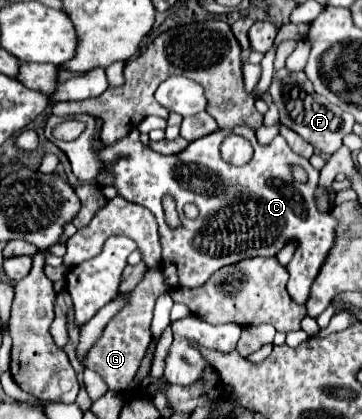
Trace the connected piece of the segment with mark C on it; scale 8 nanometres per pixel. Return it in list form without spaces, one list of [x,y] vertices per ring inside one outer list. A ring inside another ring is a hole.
[[[75,114],[75,116],[69,116],[69,118],[75,118],[75,120],[81,120],[87,124],[87,130],[81,134],[79,140],[75,142],[63,142],[63,140],[55,140],[51,130],[55,124],[63,122],[61,116],[49,116],[47,120],[47,126],[45,126],[45,136],[47,140],[51,140],[55,146],[59,146],[65,156],[69,158],[71,162],[71,170],[73,174],[81,180],[81,182],[93,182],[101,172],[107,172],[107,174],[113,174],[113,186],[117,188],[119,196],[129,200],[129,202],[135,202],[139,206],[145,206],[147,210],[153,212],[153,216],[157,218],[157,224],[159,224],[159,240],[161,240],[161,262],[163,262],[163,276],[165,276],[165,284],[169,288],[199,288],[203,286],[213,272],[217,272],[219,268],[227,266],[227,264],[235,264],[235,262],[241,262],[243,258],[255,258],[255,256],[275,256],[283,244],[291,238],[297,240],[297,250],[295,250],[295,256],[293,260],[289,262],[289,284],[287,284],[287,290],[291,294],[291,298],[295,298],[295,302],[305,302],[307,300],[307,294],[309,294],[309,286],[311,282],[315,280],[329,248],[333,246],[333,240],[335,240],[335,234],[333,234],[333,228],[335,228],[335,220],[331,218],[331,214],[321,214],[317,212],[315,208],[315,198],[313,198],[313,192],[317,188],[317,178],[319,178],[319,172],[309,164],[307,158],[295,154],[289,144],[281,138],[281,136],[275,136],[275,140],[267,146],[259,144],[257,138],[255,138],[255,130],[253,128],[247,128],[245,124],[243,126],[237,126],[233,130],[215,130],[203,138],[197,138],[195,142],[191,142],[183,152],[179,154],[171,154],[171,156],[165,156],[165,154],[159,154],[159,152],[153,152],[149,146],[145,146],[141,140],[139,140],[139,130],[131,130],[125,138],[113,142],[113,144],[107,144],[101,140],[95,124],[97,124],[97,118],[91,116],[91,114]],[[227,134],[241,134],[245,136],[253,148],[255,148],[255,154],[251,158],[251,162],[247,162],[245,166],[233,166],[229,162],[225,162],[219,154],[219,146],[221,146],[221,140],[227,136]],[[121,152],[127,152],[129,154],[129,160],[117,160],[117,156]],[[289,164],[301,164],[305,170],[307,170],[307,184],[299,184],[293,180],[291,172],[289,172]],[[163,194],[171,194],[177,198],[177,210],[179,210],[179,218],[181,218],[181,228],[179,230],[169,230],[163,222],[163,208],[161,208],[161,196]],[[185,204],[195,204],[199,208],[199,216],[195,220],[187,218],[183,214],[183,206]]]

